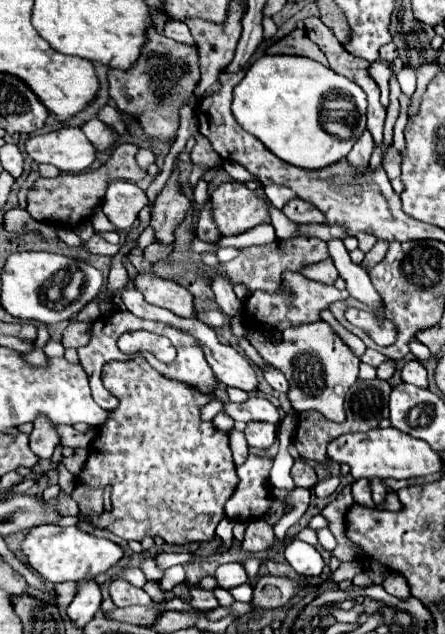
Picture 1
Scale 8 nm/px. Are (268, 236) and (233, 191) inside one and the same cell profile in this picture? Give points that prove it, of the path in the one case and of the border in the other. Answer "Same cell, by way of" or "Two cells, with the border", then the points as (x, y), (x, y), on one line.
Two cells, with the border (222, 237), (236, 236), (237, 234), (248, 232), (249, 230), (251, 230), (251, 228), (256, 228), (261, 224), (271, 223)

